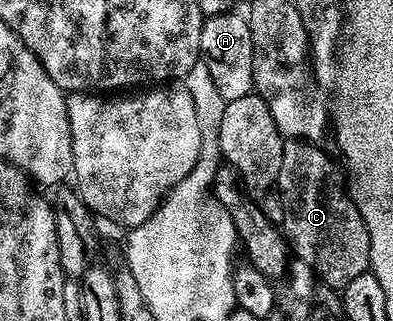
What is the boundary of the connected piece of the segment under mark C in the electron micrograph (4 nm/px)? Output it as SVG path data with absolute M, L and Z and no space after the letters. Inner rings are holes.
M285 139L283 165L279 169L276 185L283 209L283 221L280 226L283 228L292 254L300 262L310 267L325 286L344 289L351 281L355 281L355 277L359 277L359 273L370 270L371 245L367 225L363 221L363 217L359 217L359 209L355 209L346 184L343 182L342 168L339 166L338 160L336 158L333 160L324 151L325 149L324 146L308 143L302 139Z

